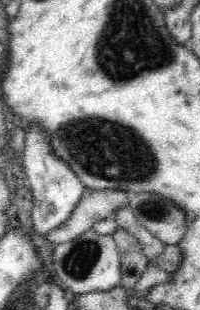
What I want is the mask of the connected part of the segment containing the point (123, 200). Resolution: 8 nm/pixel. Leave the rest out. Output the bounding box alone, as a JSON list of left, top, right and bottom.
[46,191,129,246]

